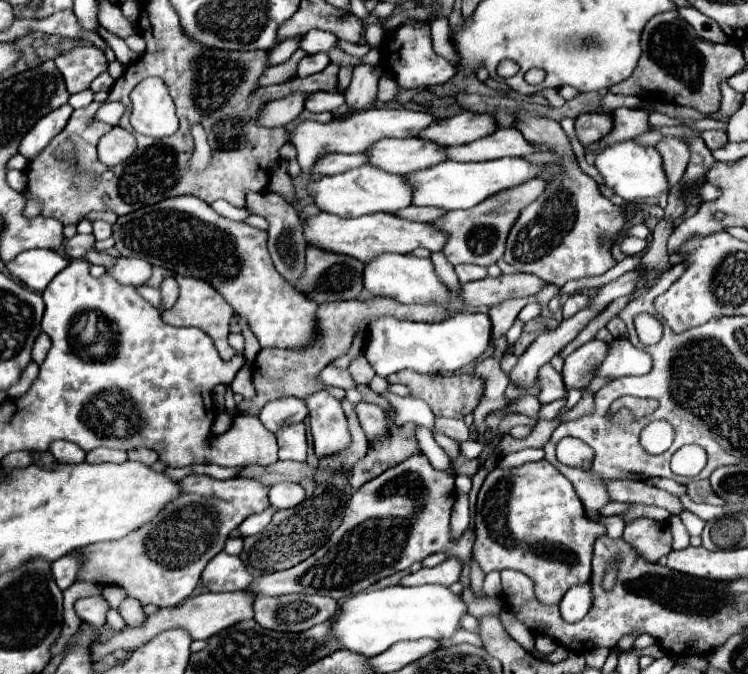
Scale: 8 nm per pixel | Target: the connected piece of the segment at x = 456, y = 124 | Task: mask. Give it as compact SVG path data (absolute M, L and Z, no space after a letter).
M465 110L453 118L439 120L421 132L421 138L433 140L443 146L459 146L479 138L485 138L497 130L497 122L491 114L479 114Z

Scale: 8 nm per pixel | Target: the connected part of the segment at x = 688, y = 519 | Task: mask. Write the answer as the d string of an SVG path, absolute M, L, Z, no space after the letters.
M685 510L685 512L681 514L681 520L683 520L683 524L687 526L687 530L689 530L689 534L691 534L691 536L699 536L699 534L703 532L705 522L703 522L699 516L695 516L693 512Z

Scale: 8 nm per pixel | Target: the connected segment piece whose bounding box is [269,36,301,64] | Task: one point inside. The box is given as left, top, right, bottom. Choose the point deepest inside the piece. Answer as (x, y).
(282, 52)

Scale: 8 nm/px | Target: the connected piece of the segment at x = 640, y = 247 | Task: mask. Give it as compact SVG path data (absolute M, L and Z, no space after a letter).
M621 238L619 240L619 250L625 256L641 254L645 248L647 248L647 240L641 240L641 238Z

